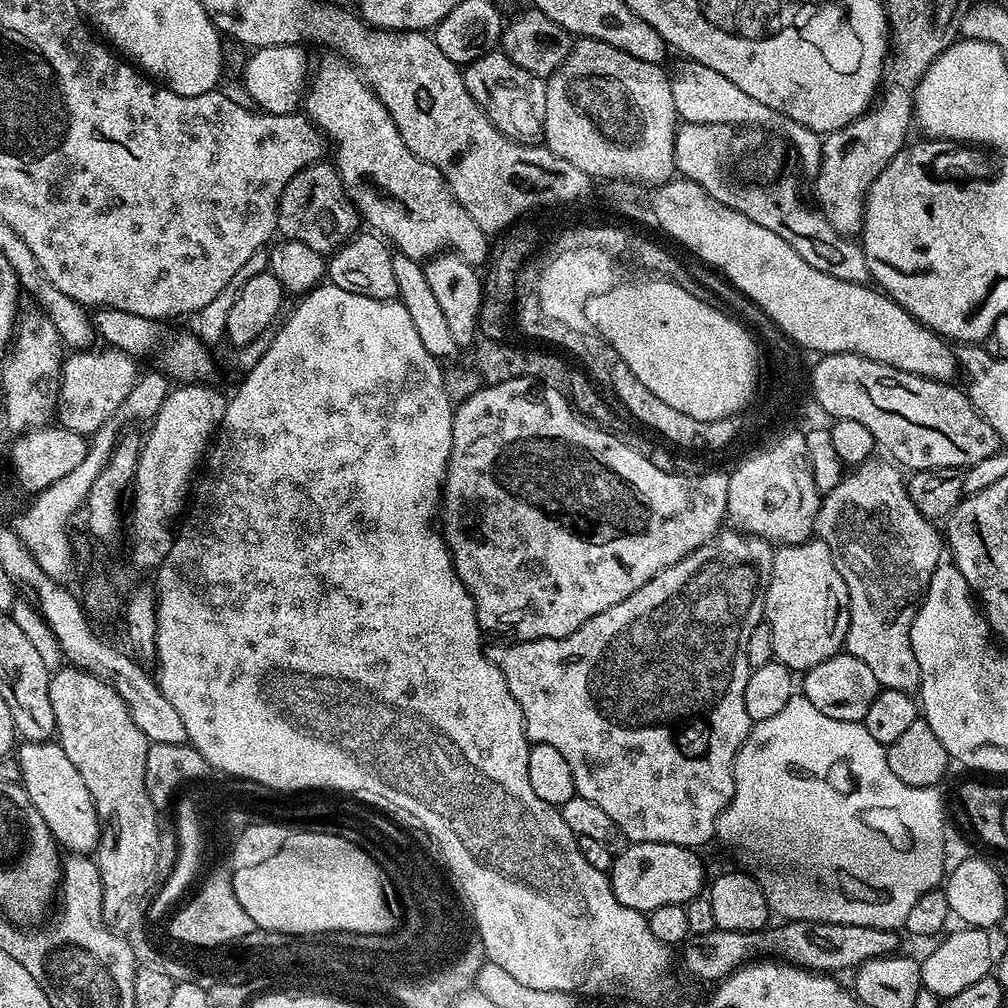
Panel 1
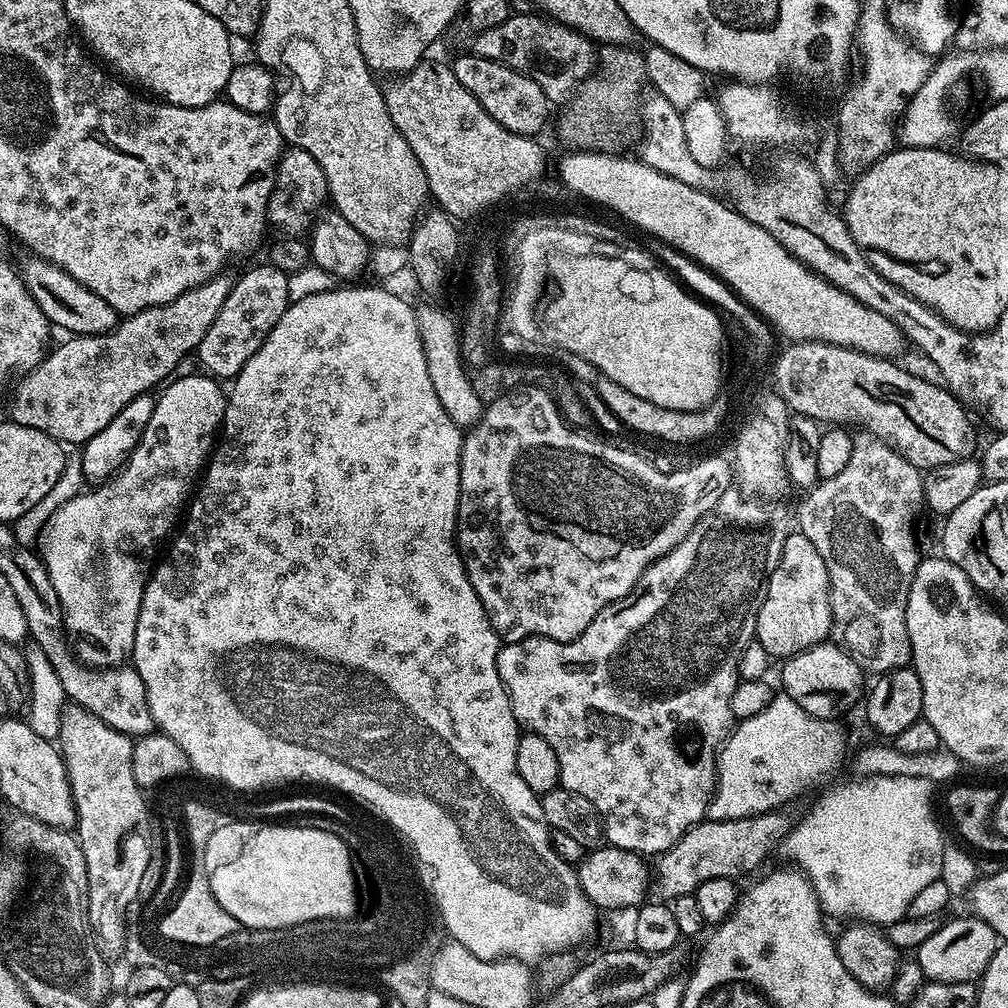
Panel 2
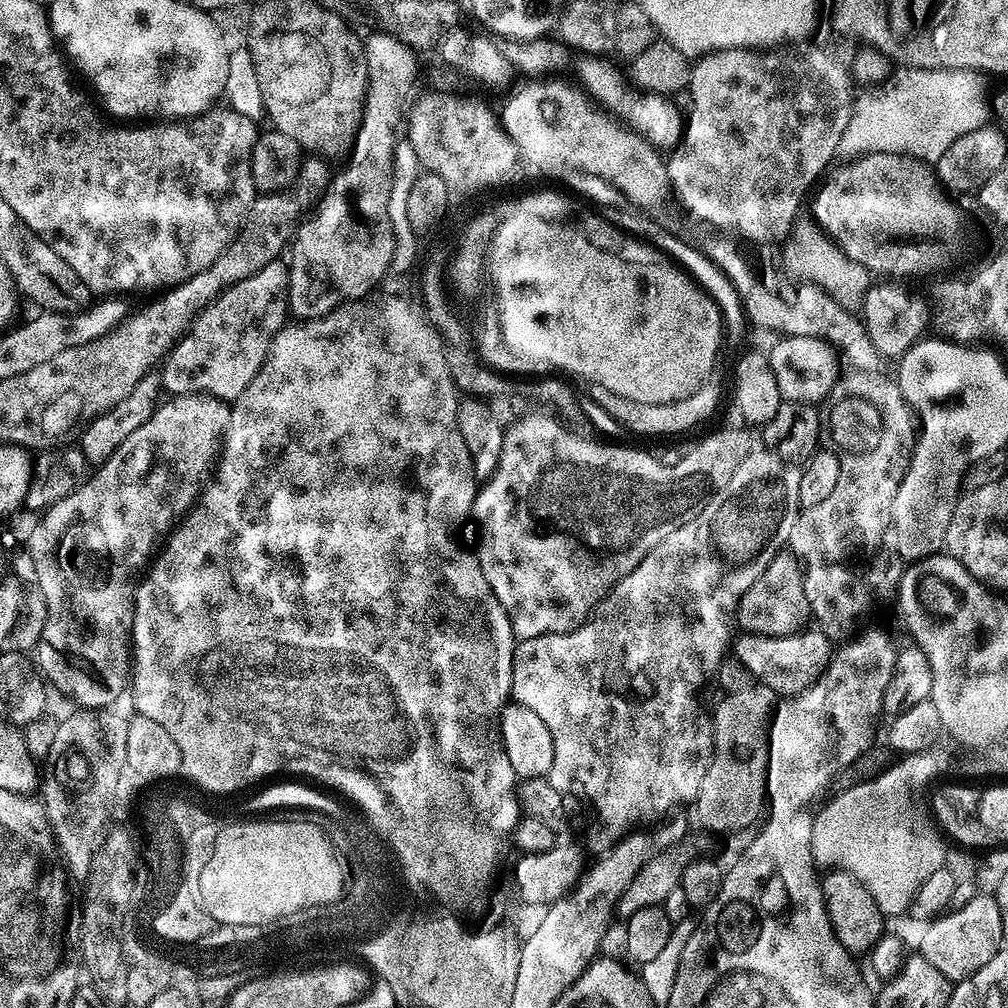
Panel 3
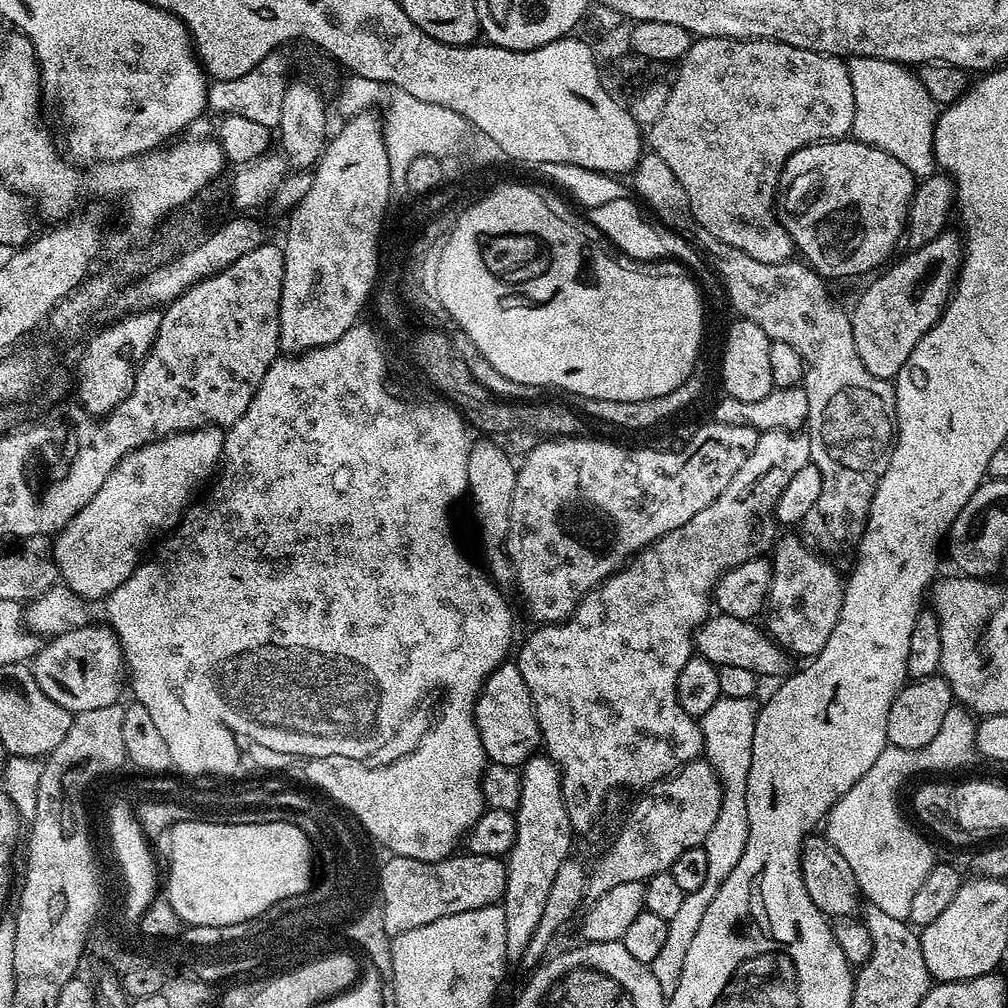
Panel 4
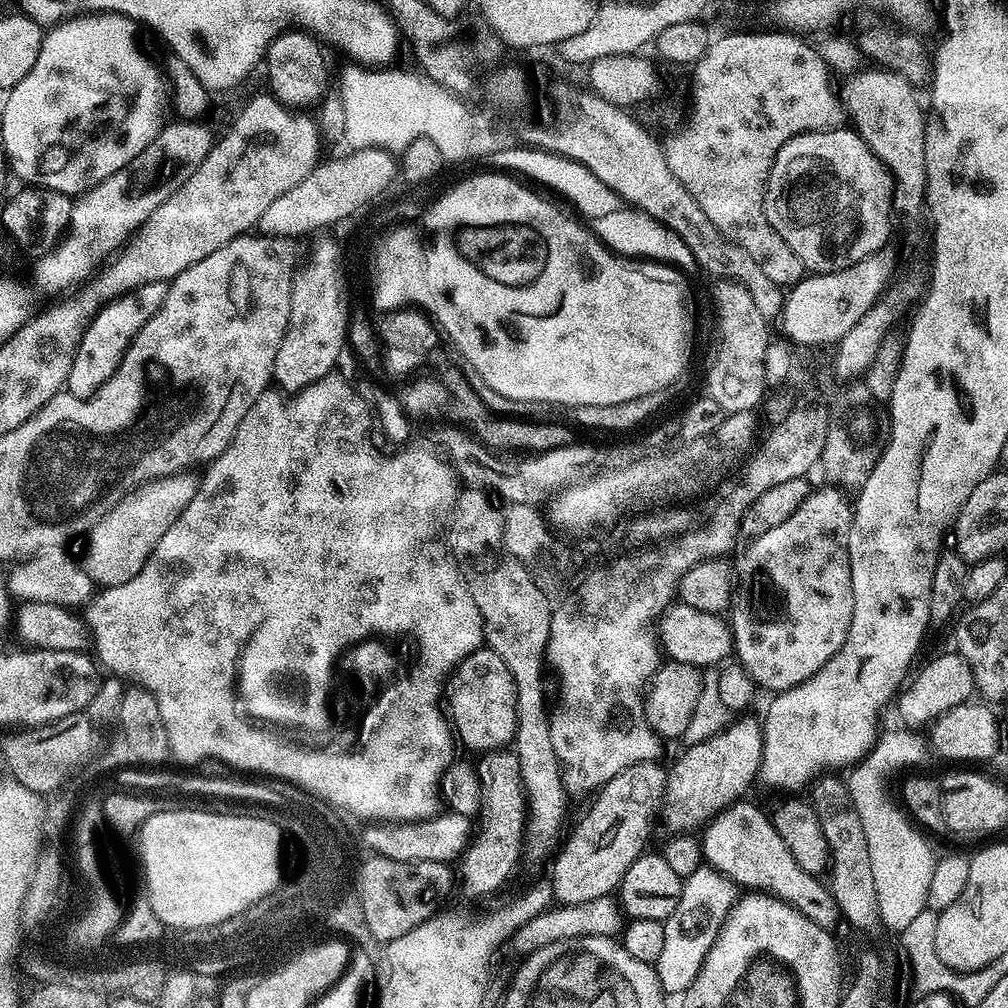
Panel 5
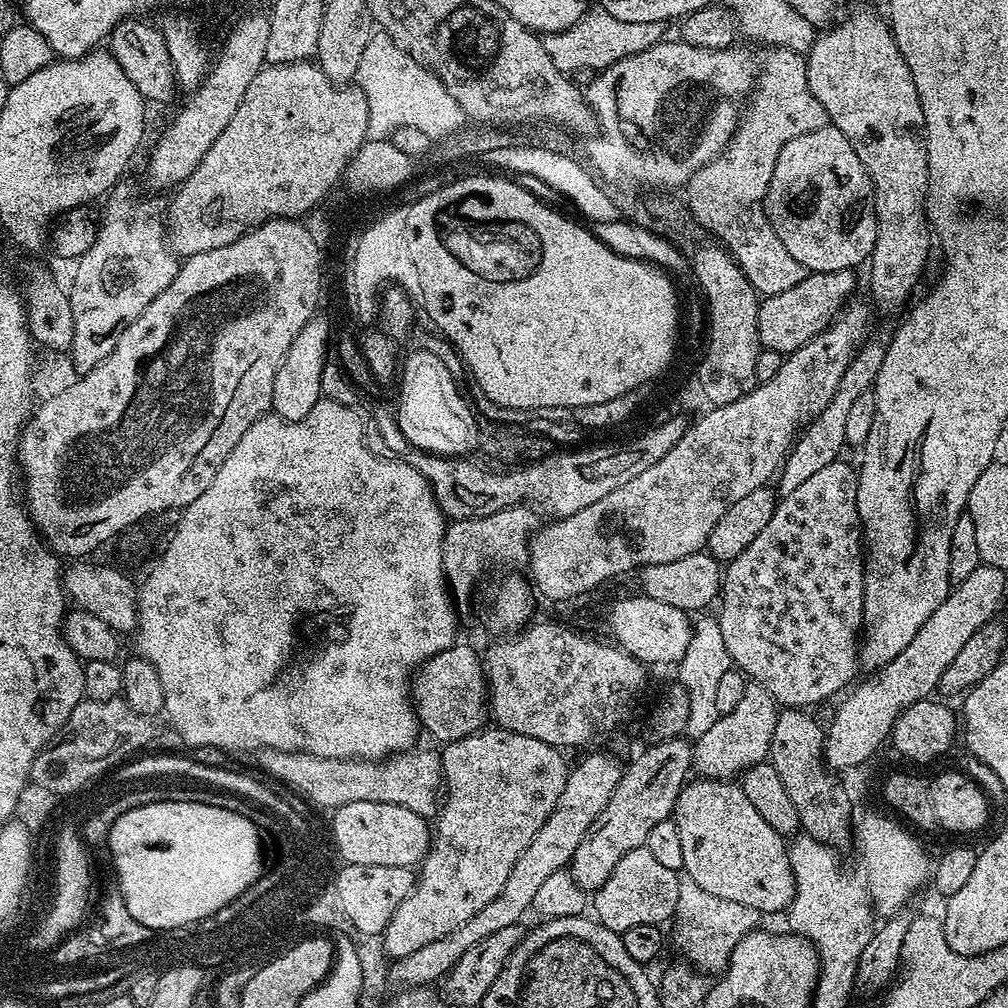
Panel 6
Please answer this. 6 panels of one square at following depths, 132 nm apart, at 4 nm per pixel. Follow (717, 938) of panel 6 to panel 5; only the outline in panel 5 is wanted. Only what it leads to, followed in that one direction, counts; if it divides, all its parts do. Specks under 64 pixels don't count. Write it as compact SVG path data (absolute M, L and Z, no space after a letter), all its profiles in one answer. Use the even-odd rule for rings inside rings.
M711 866L694 870L694 874L690 874L690 878L684 881L678 906L674 914L670 914L664 921L666 942L654 965L660 988L669 997L679 997L694 982L700 972L700 961L708 953L720 925L737 899L737 885Z

